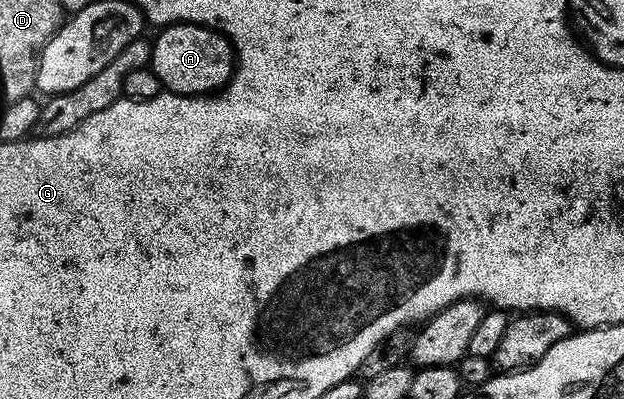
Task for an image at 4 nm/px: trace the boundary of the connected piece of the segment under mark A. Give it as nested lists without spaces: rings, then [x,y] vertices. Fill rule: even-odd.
[[[183,21],[175,25],[164,26],[157,38],[152,38],[153,59],[151,67],[155,75],[159,75],[162,86],[168,92],[178,93],[184,97],[200,97],[216,93],[225,88],[229,78],[233,76],[235,54],[233,45],[228,37],[220,29],[210,29],[207,25],[192,25],[189,21]]]

